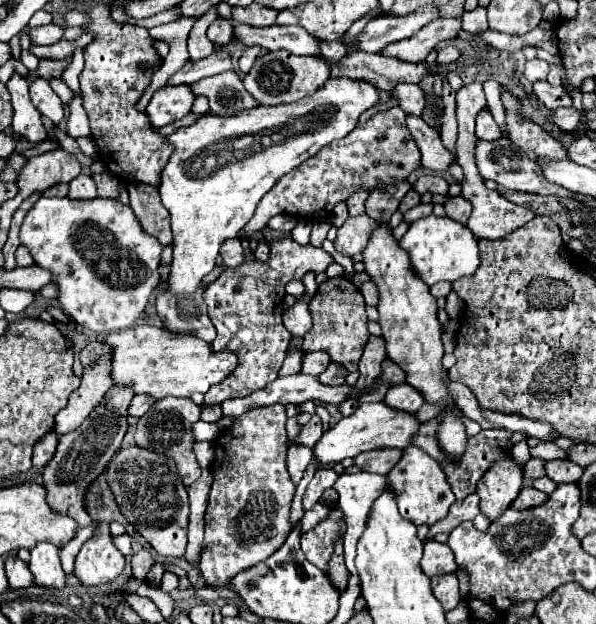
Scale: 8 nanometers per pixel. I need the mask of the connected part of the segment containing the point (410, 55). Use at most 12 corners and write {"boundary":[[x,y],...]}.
{"boundary":[[433,20],[379,54],[421,62],[435,46],[449,44],[461,20]]}

